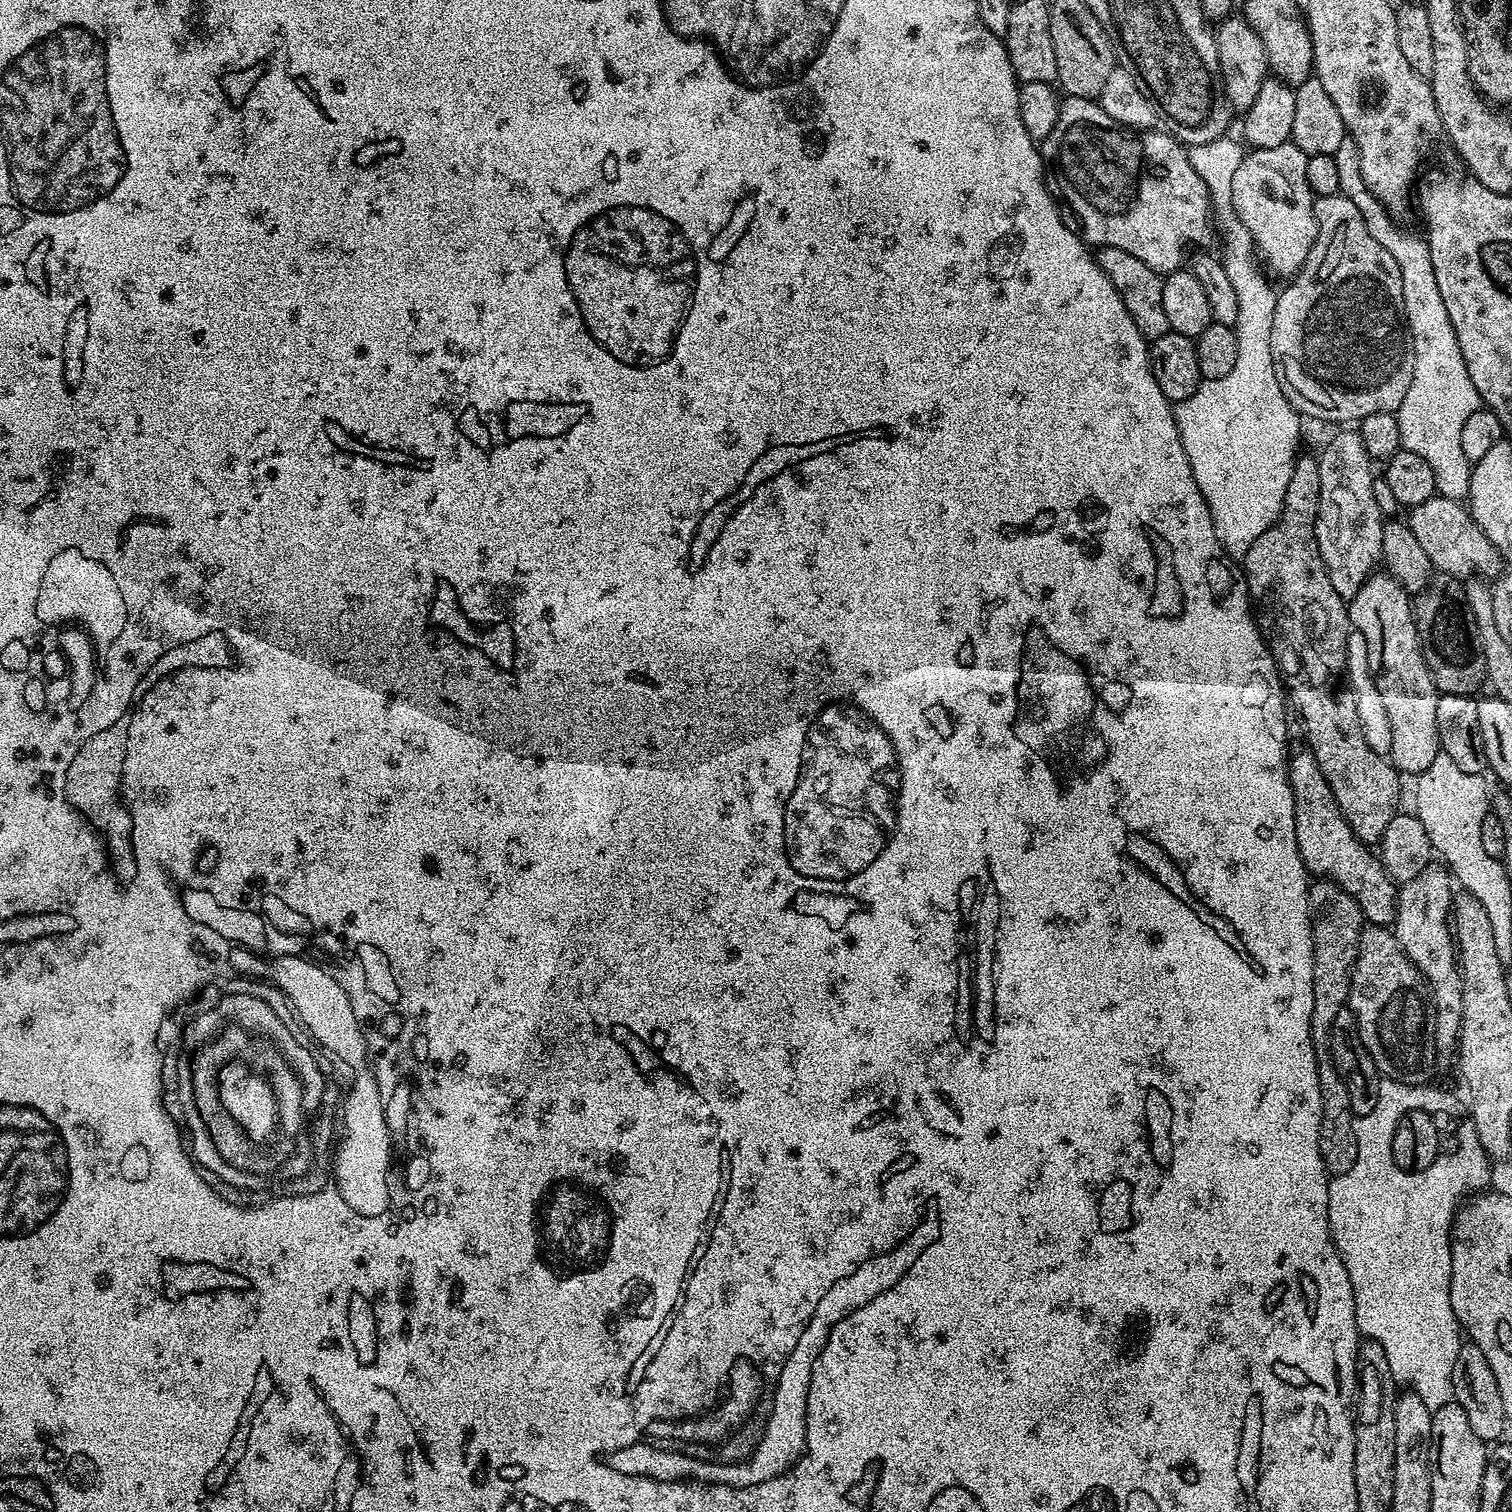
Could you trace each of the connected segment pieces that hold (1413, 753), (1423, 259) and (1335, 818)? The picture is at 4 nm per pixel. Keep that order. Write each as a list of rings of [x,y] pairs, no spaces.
[[[1373,574],[1348,604],[1348,622],[1355,631],[1356,628],[1360,631],[1368,668],[1376,675],[1376,688],[1380,691],[1380,704],[1392,739],[1392,765],[1397,772],[1409,772],[1409,777],[1415,778],[1425,772],[1441,750],[1436,713],[1438,693],[1420,649],[1410,593],[1394,577]]]
[[[1345,138],[1342,146],[1334,155],[1338,166],[1338,186],[1340,195],[1350,198],[1366,222],[1366,230],[1398,262],[1398,271],[1402,273],[1402,313],[1412,341],[1414,354],[1414,374],[1406,398],[1402,398],[1400,407],[1394,415],[1398,424],[1400,447],[1403,451],[1418,454],[1434,470],[1434,482],[1439,495],[1451,500],[1463,501],[1468,495],[1472,464],[1462,454],[1462,426],[1470,414],[1481,407],[1482,401],[1470,374],[1466,374],[1466,362],[1462,362],[1462,350],[1458,350],[1458,338],[1454,338],[1454,326],[1450,326],[1450,316],[1442,303],[1442,294],[1438,291],[1438,282],[1434,279],[1434,268],[1430,263],[1427,240],[1410,232],[1403,232],[1395,224],[1393,213],[1384,207],[1384,203],[1362,182],[1362,170],[1358,158],[1358,146],[1351,138]]]
[[[1306,746],[1295,748],[1287,757],[1288,781],[1294,794],[1296,841],[1304,869],[1313,877],[1332,880],[1346,890],[1358,902],[1368,924],[1395,925],[1396,881],[1389,878],[1379,855],[1372,853],[1371,856],[1369,845],[1363,844],[1352,832],[1312,751]]]

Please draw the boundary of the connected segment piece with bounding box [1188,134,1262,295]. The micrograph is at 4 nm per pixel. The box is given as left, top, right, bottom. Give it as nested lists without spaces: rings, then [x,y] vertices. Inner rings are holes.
[[[1225,134],[1217,138],[1214,142],[1205,144],[1193,144],[1188,148],[1188,157],[1190,166],[1198,170],[1198,178],[1206,182],[1208,197],[1212,203],[1211,219],[1214,221],[1215,231],[1224,239],[1224,245],[1221,246],[1219,255],[1224,262],[1226,275],[1230,277],[1230,283],[1234,285],[1234,294],[1240,292],[1240,276],[1261,276],[1262,266],[1250,266],[1250,258],[1258,258],[1255,244],[1250,238],[1250,232],[1246,226],[1242,226],[1242,220],[1234,210],[1232,201],[1232,187],[1234,186],[1234,170],[1238,170],[1242,158],[1246,154],[1246,148],[1239,139],[1231,140],[1231,135]]]

